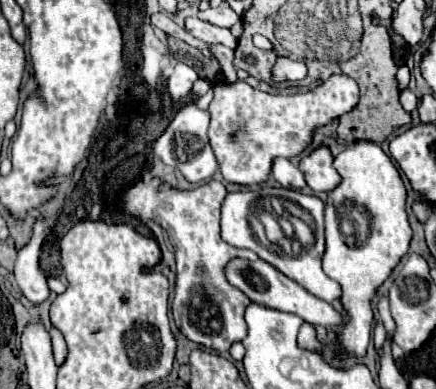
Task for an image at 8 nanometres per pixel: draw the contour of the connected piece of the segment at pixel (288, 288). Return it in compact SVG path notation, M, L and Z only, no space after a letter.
M245 259L229 261L227 279L231 285L241 289L251 301L255 301L259 305L267 305L267 307L273 307L273 309L285 311L285 313L295 313L313 325L323 325L323 327L341 327L343 325L343 313L339 309L335 309L331 303L327 303L323 299L317 299L315 295L305 291L299 283L285 277L281 271L277 271L273 265L269 265L261 259L257 259L255 263L249 263Z

